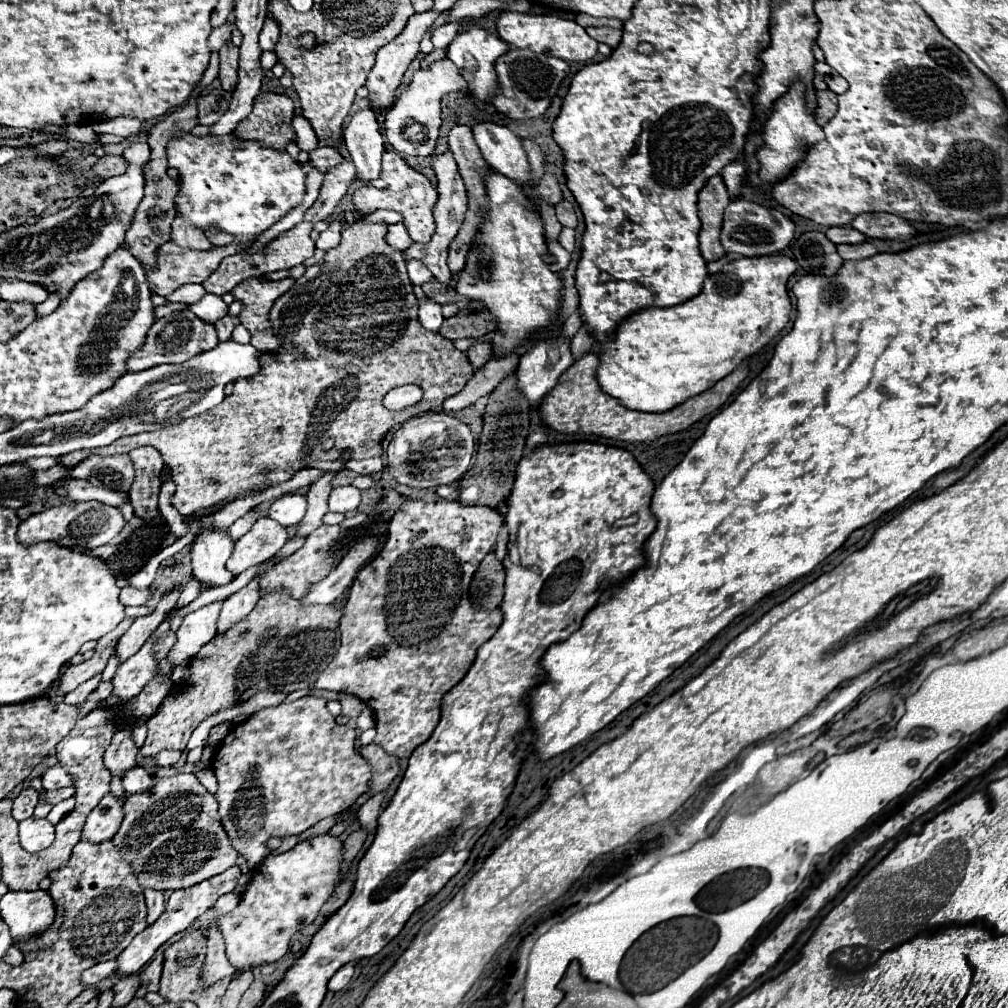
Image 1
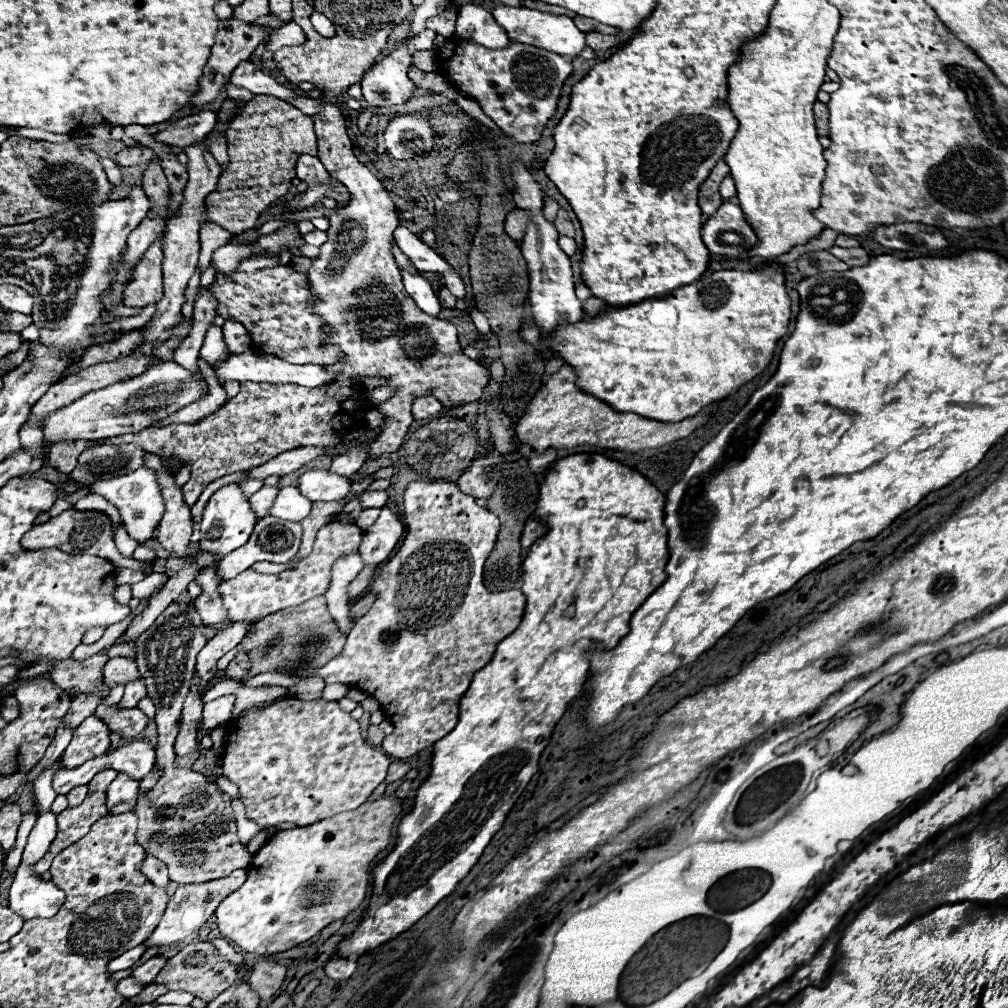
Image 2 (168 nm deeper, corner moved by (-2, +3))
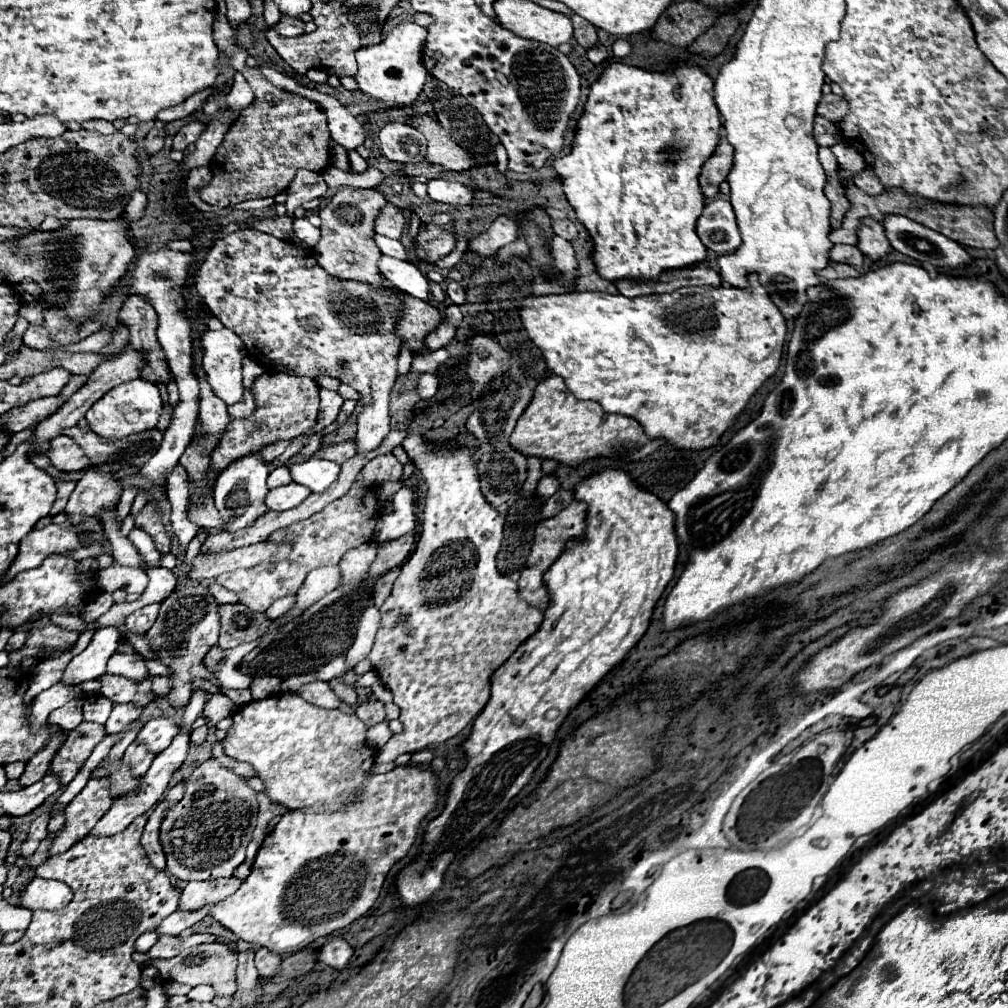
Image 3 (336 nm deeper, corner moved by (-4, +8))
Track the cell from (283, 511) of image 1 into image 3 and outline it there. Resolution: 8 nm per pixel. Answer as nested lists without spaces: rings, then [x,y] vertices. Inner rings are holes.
[[[291,481],[289,485],[283,487],[275,487],[267,493],[267,507],[273,511],[285,511],[285,509],[293,509],[297,505],[301,505],[307,497],[311,495],[311,491],[307,487],[301,487],[299,483]]]

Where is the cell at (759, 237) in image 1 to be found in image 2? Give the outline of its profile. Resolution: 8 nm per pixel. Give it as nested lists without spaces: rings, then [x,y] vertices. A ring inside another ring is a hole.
[[[723,202],[719,210],[703,222],[701,238],[709,252],[719,256],[741,256],[757,242],[755,232],[751,232],[751,226],[743,220],[741,208],[731,202]],[[727,234],[741,236],[741,242],[729,242]]]

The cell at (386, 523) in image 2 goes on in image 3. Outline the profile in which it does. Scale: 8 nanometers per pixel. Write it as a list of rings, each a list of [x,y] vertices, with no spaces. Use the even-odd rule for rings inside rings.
[[[401,487],[401,491],[393,495],[391,513],[385,513],[377,519],[373,539],[377,543],[389,543],[411,533],[413,529],[415,529],[415,493],[407,487]]]

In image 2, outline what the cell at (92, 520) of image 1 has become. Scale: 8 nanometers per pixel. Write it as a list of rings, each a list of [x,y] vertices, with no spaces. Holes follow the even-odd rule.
[[[75,508],[65,510],[57,518],[51,518],[45,524],[33,526],[21,540],[23,550],[43,550],[43,548],[59,548],[69,554],[93,554],[111,562],[113,554],[119,554],[113,542],[113,528],[109,516],[101,512],[79,512]]]

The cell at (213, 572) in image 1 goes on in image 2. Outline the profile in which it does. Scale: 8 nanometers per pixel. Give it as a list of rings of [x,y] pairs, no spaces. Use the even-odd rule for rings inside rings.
[[[241,484],[223,486],[207,502],[207,508],[205,508],[205,514],[203,514],[203,522],[201,522],[199,546],[203,546],[209,552],[217,554],[217,558],[223,558],[225,554],[237,550],[239,546],[243,546],[249,540],[249,536],[253,534],[253,528],[255,528],[257,522],[259,522],[259,518],[251,510],[249,496],[243,494]]]

